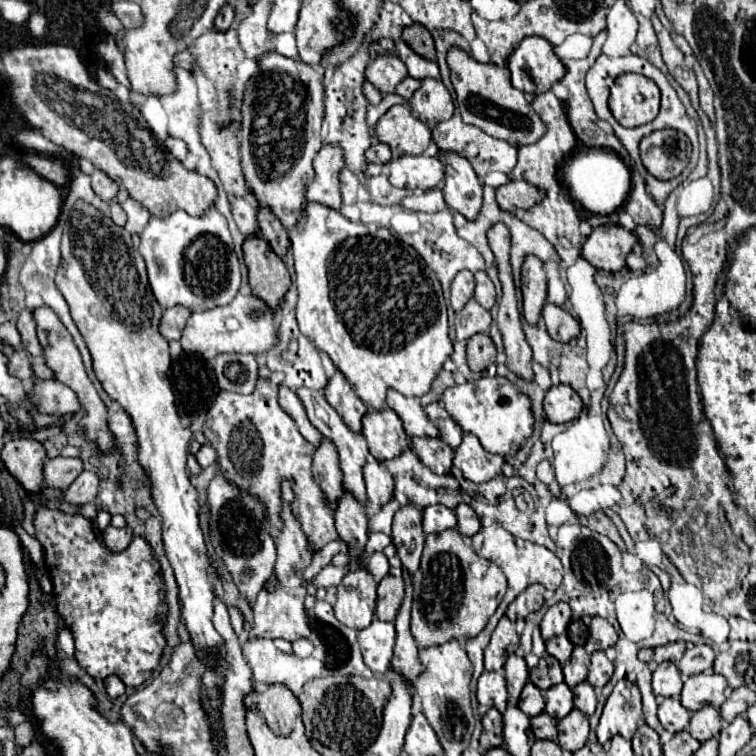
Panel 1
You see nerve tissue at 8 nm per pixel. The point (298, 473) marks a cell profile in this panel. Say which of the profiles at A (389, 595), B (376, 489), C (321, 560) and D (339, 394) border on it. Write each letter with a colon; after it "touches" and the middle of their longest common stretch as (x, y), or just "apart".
A: apart
B: apart
C: touches (325, 544)
D: apart

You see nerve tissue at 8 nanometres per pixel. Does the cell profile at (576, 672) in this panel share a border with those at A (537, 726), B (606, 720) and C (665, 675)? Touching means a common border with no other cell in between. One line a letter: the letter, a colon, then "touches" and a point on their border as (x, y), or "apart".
A: apart
B: apart
C: apart

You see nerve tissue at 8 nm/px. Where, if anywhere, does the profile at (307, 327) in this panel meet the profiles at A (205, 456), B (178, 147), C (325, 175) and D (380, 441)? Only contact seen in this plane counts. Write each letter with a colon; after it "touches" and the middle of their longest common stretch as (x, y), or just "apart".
A: apart
B: apart
C: touches (324, 205)
D: touches (377, 410)

